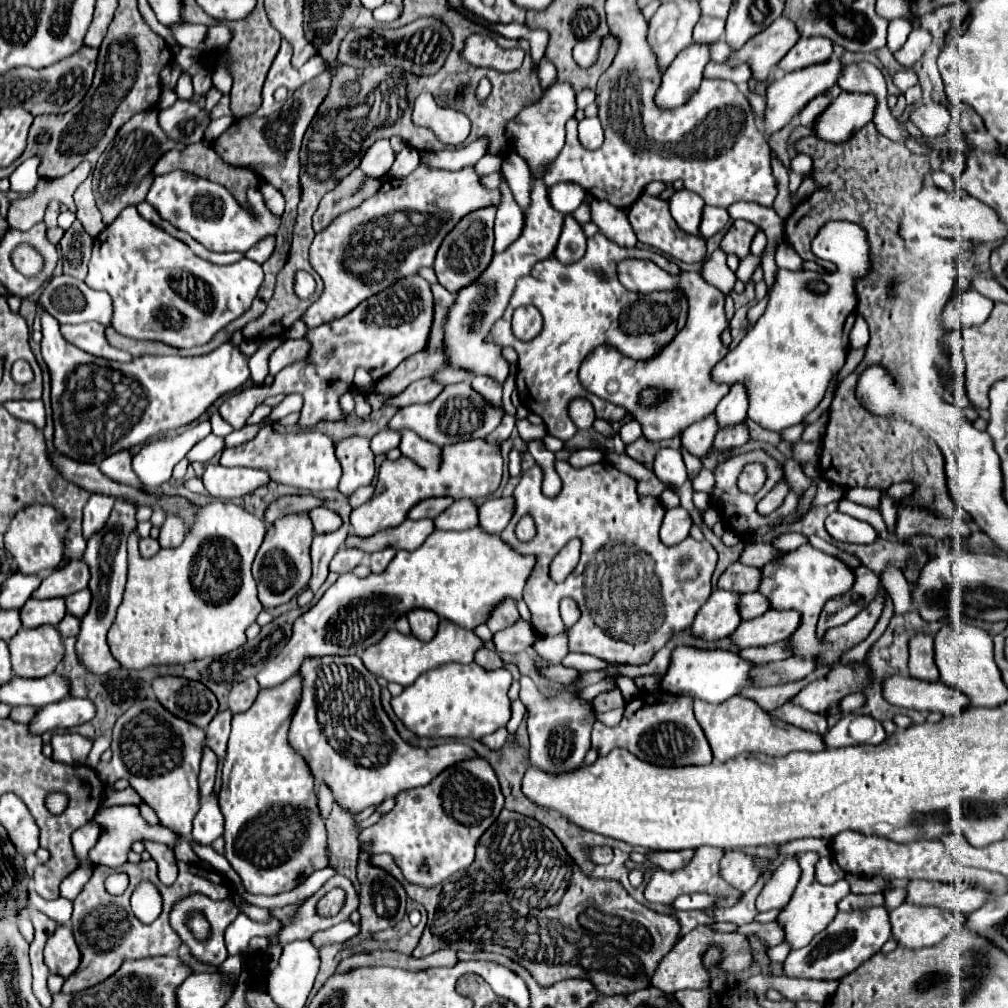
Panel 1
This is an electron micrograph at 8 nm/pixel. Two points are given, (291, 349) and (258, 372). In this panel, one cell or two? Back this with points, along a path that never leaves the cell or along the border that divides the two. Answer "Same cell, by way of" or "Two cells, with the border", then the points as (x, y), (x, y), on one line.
Two cells, with the border (269, 375), (270, 356), (284, 342), (285, 338)

